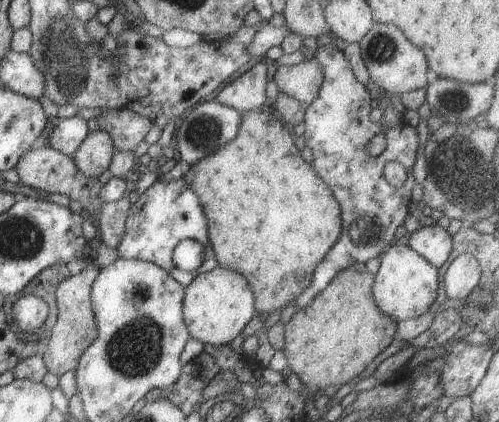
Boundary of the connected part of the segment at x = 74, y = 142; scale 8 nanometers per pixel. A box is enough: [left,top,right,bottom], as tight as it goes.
[49,113,93,157]

